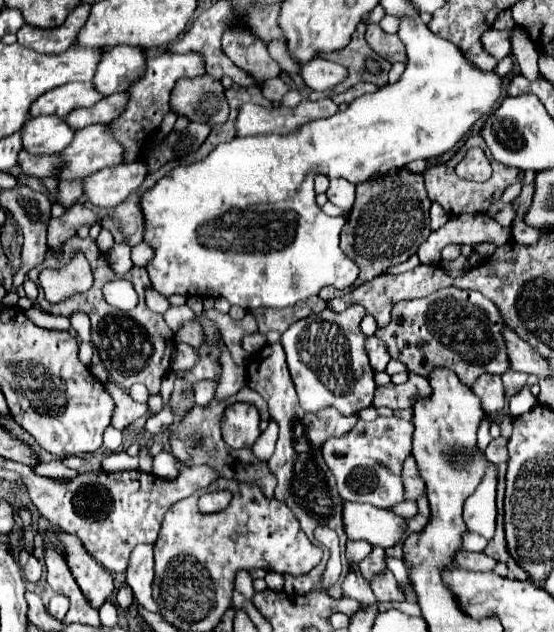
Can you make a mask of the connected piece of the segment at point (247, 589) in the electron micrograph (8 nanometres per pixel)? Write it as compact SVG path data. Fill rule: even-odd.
M239 570L239 574L235 576L235 590L239 590L247 598L251 598L255 594L253 578L251 578L251 574L247 570Z

